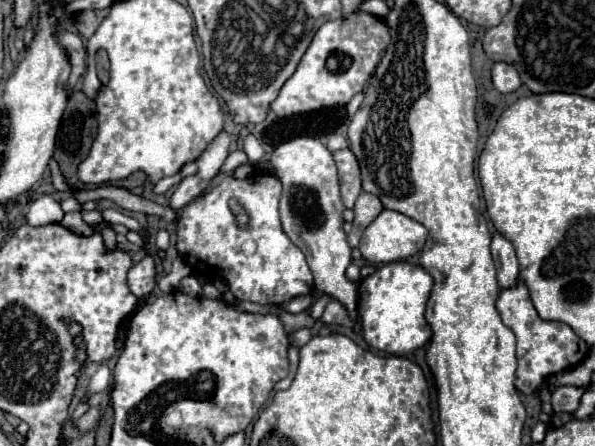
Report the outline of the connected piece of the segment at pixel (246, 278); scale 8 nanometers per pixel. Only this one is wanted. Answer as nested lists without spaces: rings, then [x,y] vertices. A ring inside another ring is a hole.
[[[251,174],[243,180],[233,176],[223,176],[221,182],[217,182],[209,192],[205,192],[201,198],[195,198],[183,208],[181,218],[177,222],[179,254],[195,268],[213,270],[219,278],[223,278],[229,284],[229,290],[235,294],[237,300],[251,300],[257,304],[285,304],[291,298],[309,294],[313,288],[313,276],[307,266],[305,254],[301,254],[301,250],[289,240],[289,236],[281,228],[279,198],[281,198],[281,184],[277,176]],[[231,198],[235,198],[245,208],[249,216],[247,226],[239,226],[235,216],[231,214],[229,208]]]

